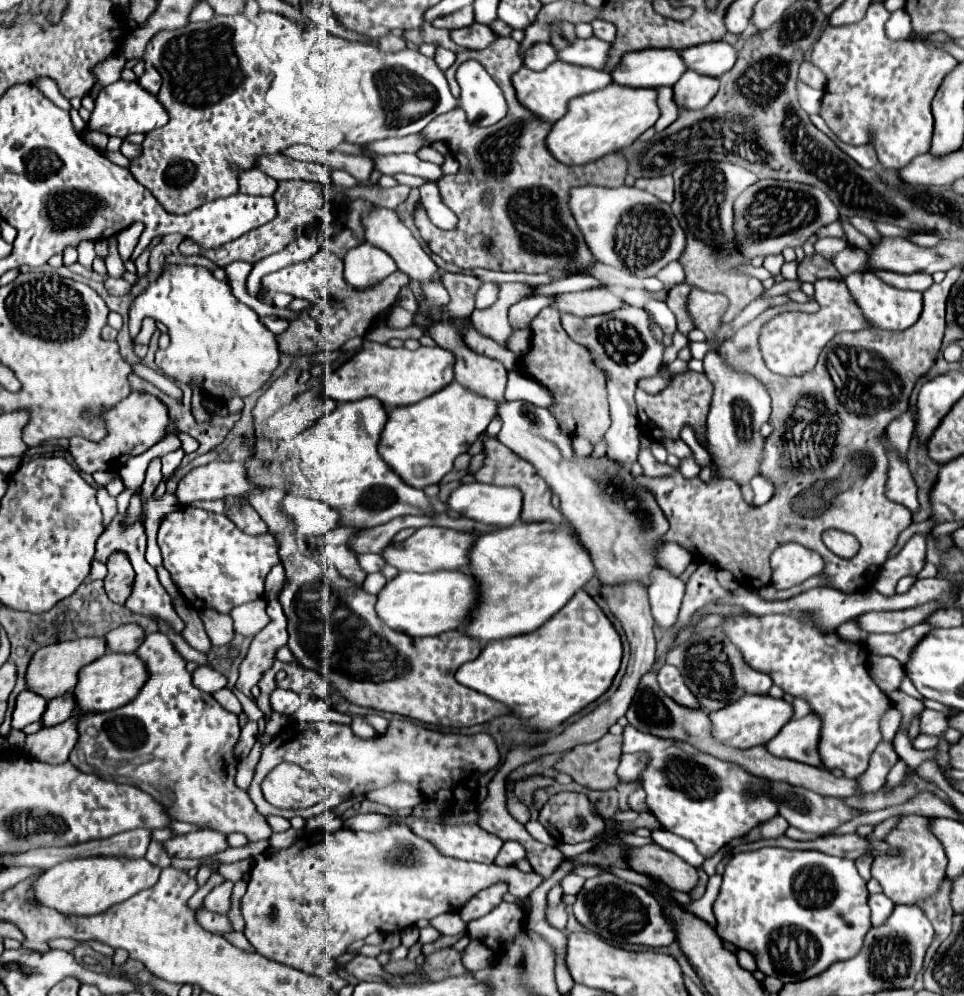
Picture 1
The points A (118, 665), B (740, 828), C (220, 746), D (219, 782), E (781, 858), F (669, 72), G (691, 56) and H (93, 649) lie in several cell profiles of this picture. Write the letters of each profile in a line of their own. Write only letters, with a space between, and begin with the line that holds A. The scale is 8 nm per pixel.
A
B
C D
E
F
G
H

